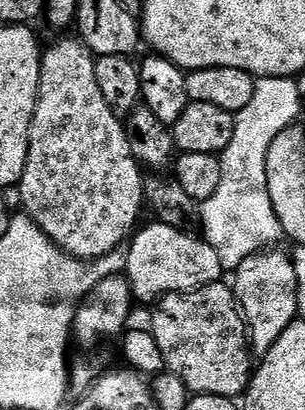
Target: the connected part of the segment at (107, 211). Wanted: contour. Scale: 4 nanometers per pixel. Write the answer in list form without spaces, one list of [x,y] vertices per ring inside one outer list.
[[[69,36],[58,37],[61,38],[58,42],[53,42],[50,46],[46,45],[41,55],[41,79],[37,89],[35,112],[29,129],[27,164],[23,168],[23,176],[19,183],[19,191],[21,190],[20,209],[28,214],[31,221],[37,224],[60,250],[70,254],[73,258],[88,260],[99,256],[107,256],[107,252],[120,250],[130,241],[131,235],[139,226],[137,217],[141,214],[141,206],[143,210],[146,205],[145,188],[147,182],[146,179],[141,179],[143,167],[137,163],[135,156],[131,156],[131,148],[127,145],[127,136],[122,119],[117,118],[115,112],[111,112],[111,108],[107,108],[107,100],[103,100],[103,92],[99,89],[99,80],[95,80],[95,56],[84,46],[80,38],[76,36],[65,37]]]

